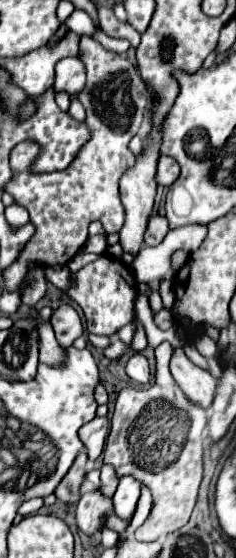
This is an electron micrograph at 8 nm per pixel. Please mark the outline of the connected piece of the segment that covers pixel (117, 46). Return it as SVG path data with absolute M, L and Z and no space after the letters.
M103 31L94 33L92 37L99 41L105 49L115 51L115 53L125 53L125 51L129 49L129 43L127 43L125 39L111 39L111 37L107 37Z

